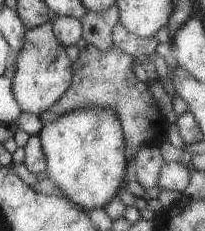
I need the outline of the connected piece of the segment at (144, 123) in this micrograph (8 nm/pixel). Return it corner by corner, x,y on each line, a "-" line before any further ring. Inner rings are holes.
88,44
80,53
77,61
73,62
76,66
72,70
70,89
39,115
40,121
45,124
55,120
59,115
80,108
102,106
110,108
116,115
120,115
120,119
124,119
123,136
124,139
128,139
128,155
134,157
137,149
144,144
159,145
161,141
164,141
168,121
162,116
162,109
153,99
148,85
136,79
133,72
134,58
116,45
107,50
101,50
94,44

